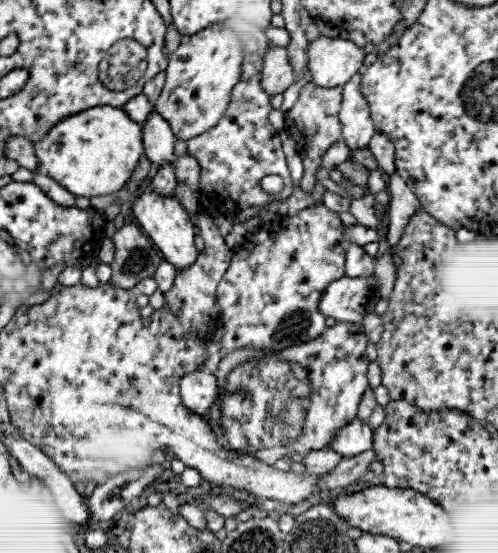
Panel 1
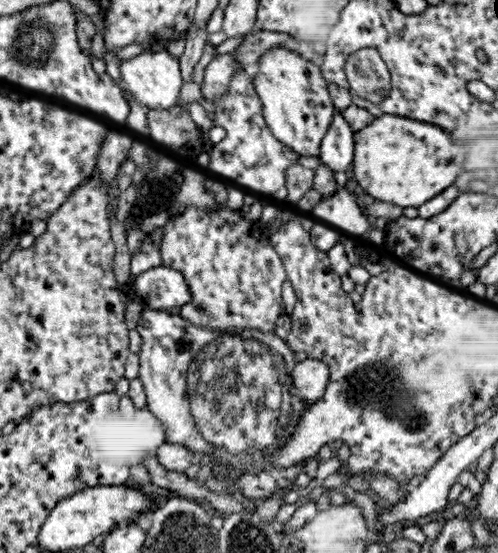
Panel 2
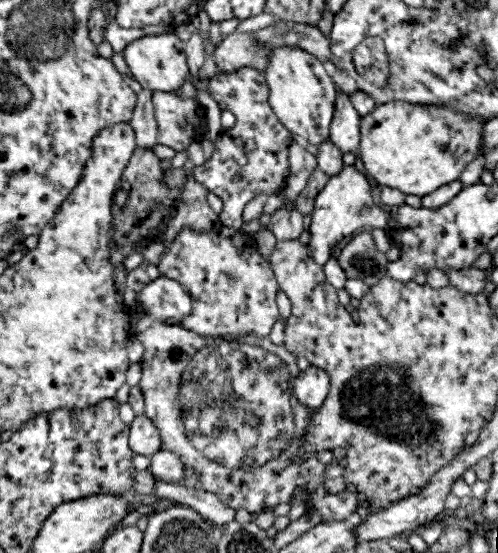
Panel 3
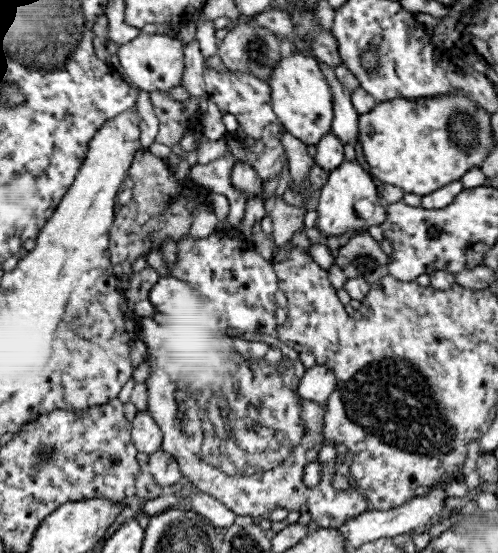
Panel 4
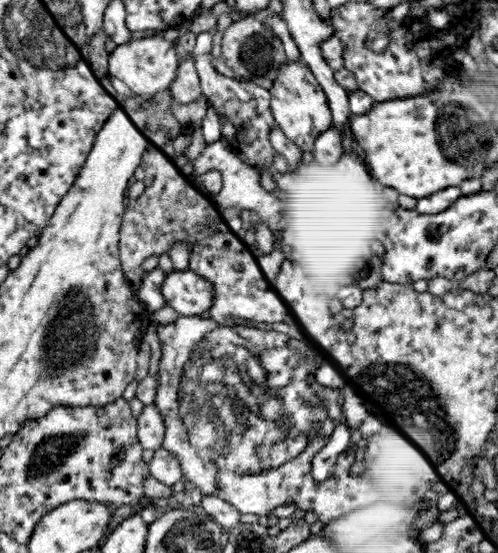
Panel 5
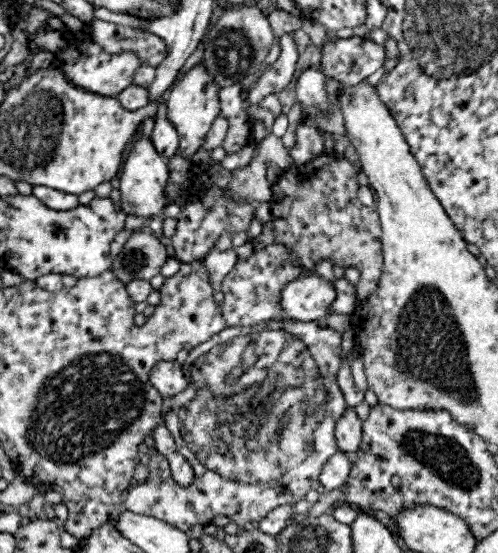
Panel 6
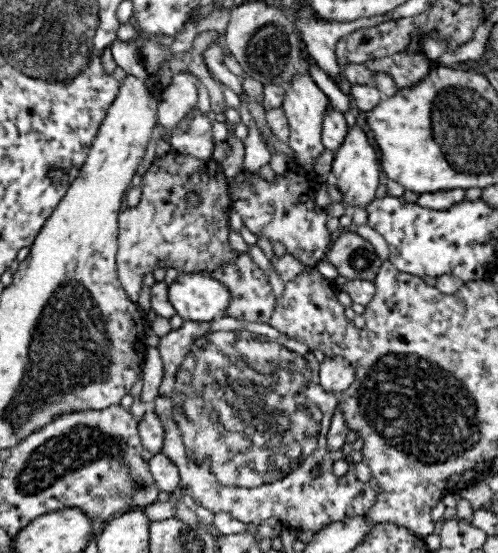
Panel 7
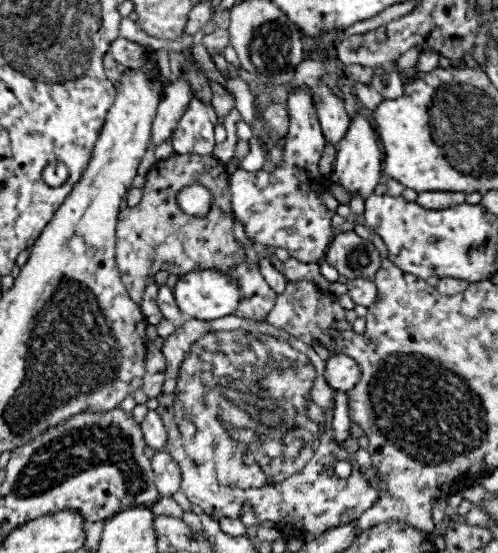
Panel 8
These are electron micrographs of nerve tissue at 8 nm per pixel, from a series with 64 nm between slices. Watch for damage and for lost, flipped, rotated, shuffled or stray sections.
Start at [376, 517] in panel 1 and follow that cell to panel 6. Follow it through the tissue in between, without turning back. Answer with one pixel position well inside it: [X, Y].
[444, 539]

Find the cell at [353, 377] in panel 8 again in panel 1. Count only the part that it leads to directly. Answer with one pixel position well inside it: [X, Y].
[198, 391]

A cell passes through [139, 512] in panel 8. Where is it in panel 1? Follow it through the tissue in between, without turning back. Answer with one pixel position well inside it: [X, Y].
[374, 551]

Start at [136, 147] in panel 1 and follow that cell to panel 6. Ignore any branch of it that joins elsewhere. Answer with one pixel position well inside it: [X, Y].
[50, 134]

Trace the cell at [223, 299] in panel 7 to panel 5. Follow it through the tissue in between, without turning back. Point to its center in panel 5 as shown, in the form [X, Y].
[191, 295]

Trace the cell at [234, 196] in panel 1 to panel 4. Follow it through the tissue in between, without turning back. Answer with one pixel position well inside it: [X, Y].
[257, 141]

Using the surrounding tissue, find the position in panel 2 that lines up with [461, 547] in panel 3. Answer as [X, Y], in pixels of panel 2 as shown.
[464, 539]

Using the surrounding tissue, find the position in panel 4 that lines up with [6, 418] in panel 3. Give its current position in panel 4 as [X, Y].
[6, 418]

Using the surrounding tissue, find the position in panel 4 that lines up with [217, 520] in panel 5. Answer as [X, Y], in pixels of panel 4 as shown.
[213, 523]

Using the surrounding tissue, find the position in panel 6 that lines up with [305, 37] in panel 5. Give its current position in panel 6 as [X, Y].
[189, 34]

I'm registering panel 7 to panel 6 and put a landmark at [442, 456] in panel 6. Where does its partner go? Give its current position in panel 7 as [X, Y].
[55, 456]

